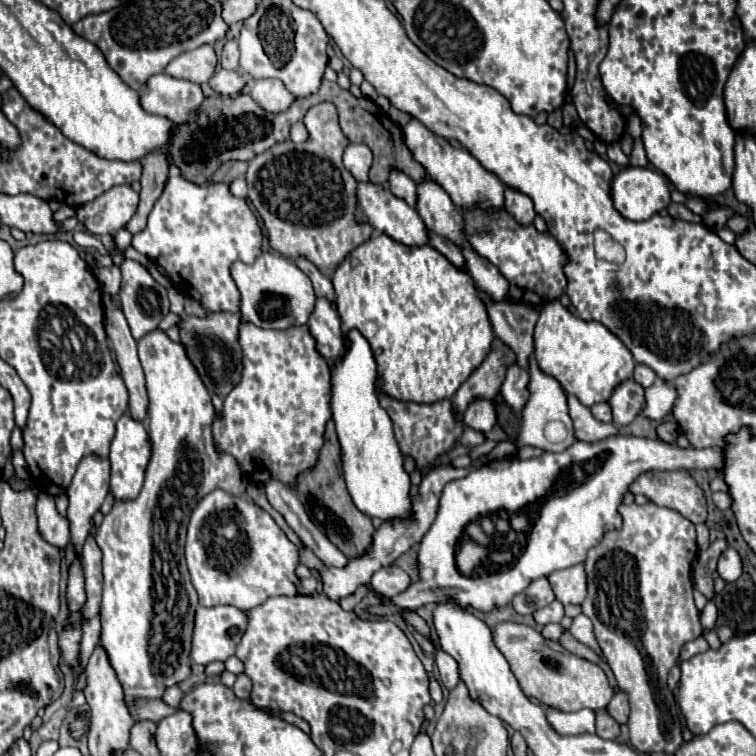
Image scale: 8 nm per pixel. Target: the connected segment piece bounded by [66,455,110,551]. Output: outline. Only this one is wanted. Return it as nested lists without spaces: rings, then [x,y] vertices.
[[[88,455],[78,463],[76,475],[68,485],[68,519],[72,531],[72,543],[76,551],[80,551],[86,535],[92,527],[92,515],[100,509],[104,497],[108,495],[108,479],[110,479],[110,463],[108,459],[100,459],[98,455]]]

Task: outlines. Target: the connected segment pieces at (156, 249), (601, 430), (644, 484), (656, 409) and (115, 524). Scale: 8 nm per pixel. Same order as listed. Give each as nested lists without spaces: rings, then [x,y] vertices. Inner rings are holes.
[[[168,159],[170,173],[168,183],[164,187],[164,193],[154,203],[154,209],[148,217],[148,227],[134,235],[132,247],[138,249],[142,255],[146,255],[150,261],[160,265],[172,285],[186,297],[192,297],[200,301],[200,305],[206,311],[228,311],[238,313],[240,311],[240,291],[236,291],[236,283],[232,283],[230,267],[234,261],[242,263],[254,263],[254,259],[262,253],[262,229],[258,225],[258,219],[254,217],[250,205],[242,197],[234,197],[230,193],[228,183],[204,183],[196,185],[184,175],[180,175],[180,169]]]
[[[568,395],[568,407],[570,407],[570,417],[574,423],[574,437],[578,441],[594,443],[600,439],[606,439],[610,435],[616,435],[618,429],[614,423],[602,423],[596,421],[590,413],[588,407],[584,407],[574,395]]]
[[[648,471],[632,485],[634,495],[642,493],[660,507],[682,513],[692,523],[706,521],[706,499],[688,471]]]
[[[654,383],[646,389],[646,405],[642,413],[654,421],[662,421],[676,401],[676,389],[672,383]]]
[[[156,329],[152,333],[148,333],[140,343],[138,343],[138,353],[140,353],[140,363],[142,363],[142,369],[146,373],[146,389],[148,389],[148,397],[150,397],[150,405],[148,405],[148,421],[146,421],[146,427],[148,427],[148,435],[150,435],[150,441],[152,441],[152,459],[148,463],[148,469],[146,469],[146,479],[144,479],[144,487],[140,491],[140,495],[132,501],[116,501],[112,511],[104,517],[102,525],[96,529],[96,541],[104,553],[104,595],[102,595],[102,613],[100,613],[100,619],[102,619],[102,633],[100,633],[100,645],[104,647],[104,651],[108,651],[108,661],[112,663],[112,669],[116,671],[116,679],[120,679],[120,685],[124,687],[124,703],[126,707],[132,707],[138,699],[162,699],[162,693],[172,687],[172,685],[178,685],[180,681],[188,679],[190,677],[190,637],[192,637],[192,631],[194,631],[194,613],[196,613],[196,591],[190,583],[190,575],[188,575],[188,569],[186,569],[186,561],[184,561],[184,541],[186,541],[186,527],[188,527],[188,519],[190,519],[190,513],[192,513],[192,507],[204,497],[208,495],[210,491],[214,489],[224,489],[226,493],[230,495],[244,495],[246,493],[246,479],[242,477],[238,465],[236,465],[236,459],[228,453],[218,453],[214,443],[212,443],[212,421],[214,421],[214,405],[212,405],[212,399],[210,399],[210,393],[208,389],[204,387],[196,367],[192,367],[192,361],[188,359],[188,353],[184,351],[184,345],[178,343],[178,341],[172,341],[164,331]]]

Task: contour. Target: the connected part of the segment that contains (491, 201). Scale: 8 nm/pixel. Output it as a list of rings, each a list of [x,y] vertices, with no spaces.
[[[412,119],[404,127],[404,141],[412,151],[414,159],[424,165],[428,177],[450,195],[452,203],[458,209],[472,207],[472,203],[488,203],[488,207],[504,207],[504,185],[498,181],[494,173],[486,171],[466,149],[452,147],[444,137],[434,135],[416,119]]]

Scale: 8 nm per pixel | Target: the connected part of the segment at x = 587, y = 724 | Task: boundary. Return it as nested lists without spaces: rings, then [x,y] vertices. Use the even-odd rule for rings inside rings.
[[[548,707],[546,717],[560,735],[594,733],[594,711],[592,709],[580,709],[574,713],[564,713],[564,711],[558,711],[554,707]]]

